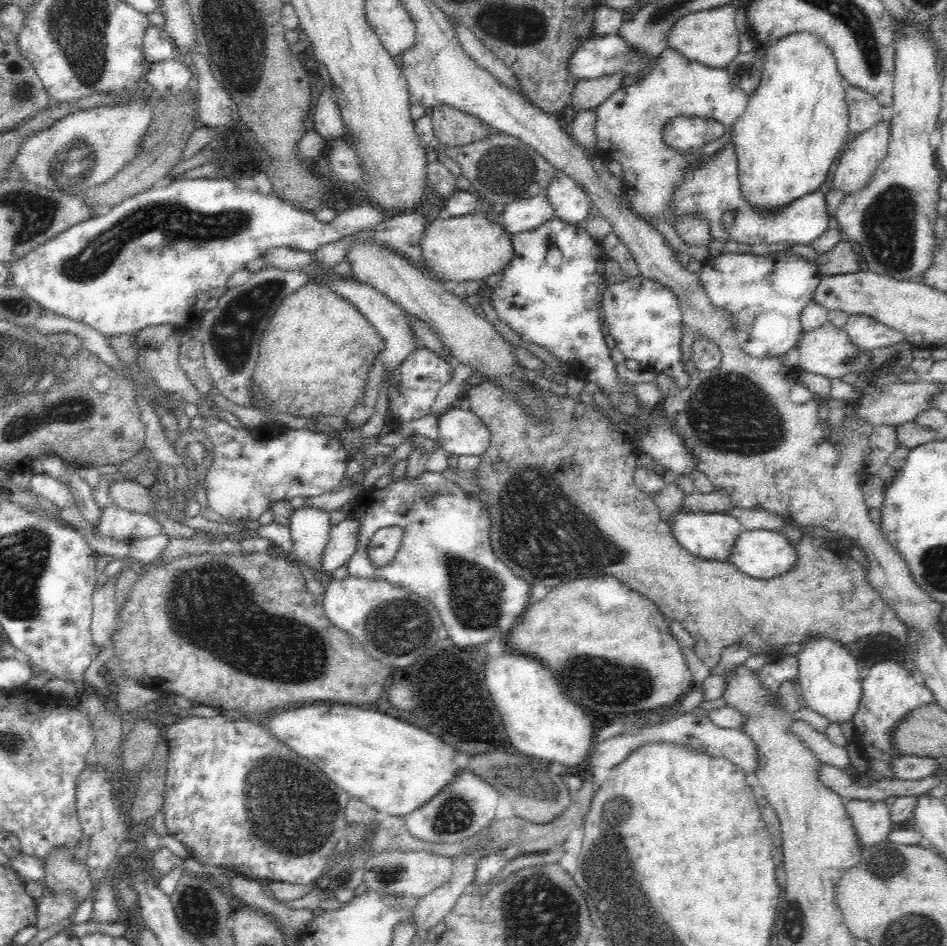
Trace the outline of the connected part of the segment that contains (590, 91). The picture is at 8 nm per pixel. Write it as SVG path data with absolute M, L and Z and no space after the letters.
M604 75L597 79L577 79L570 103L579 110L597 108L612 92L618 89L622 78L624 75Z

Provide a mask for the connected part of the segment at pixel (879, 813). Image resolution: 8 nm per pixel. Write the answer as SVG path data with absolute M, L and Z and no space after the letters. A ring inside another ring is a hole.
M852 799L844 805L851 816L862 848L874 847L887 841L888 833L892 831L894 824L890 819L892 799Z

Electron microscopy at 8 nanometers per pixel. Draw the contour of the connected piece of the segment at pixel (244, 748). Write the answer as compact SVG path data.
M224 714L213 717L192 716L184 719L170 719L162 728L162 736L169 745L163 818L168 836L173 837L190 851L191 858L203 867L232 867L238 876L249 880L284 882L292 885L314 883L325 870L336 851L340 838L346 836L348 826L345 821L345 808L351 797L345 790L328 780L312 761L296 755L286 744L270 737L268 729L257 718L229 718Z

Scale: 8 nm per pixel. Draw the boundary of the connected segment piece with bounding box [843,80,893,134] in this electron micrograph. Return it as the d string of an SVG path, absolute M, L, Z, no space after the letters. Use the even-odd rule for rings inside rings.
M843 81L849 110L849 132L856 134L868 130L880 121L885 121L892 114L891 107L884 107L878 103L876 98L860 88L851 87L848 82Z

